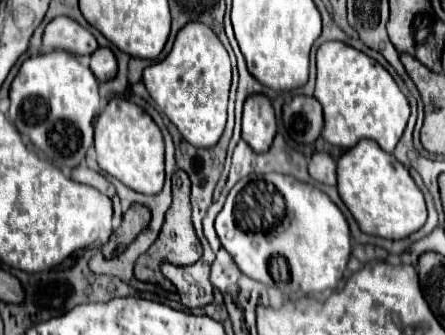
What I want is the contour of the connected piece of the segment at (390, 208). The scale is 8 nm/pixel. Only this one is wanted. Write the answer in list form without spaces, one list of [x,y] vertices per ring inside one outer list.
[[[360,139],[338,159],[338,193],[358,227],[376,237],[404,239],[418,231],[426,221],[424,195],[394,155],[380,151],[372,139]]]

